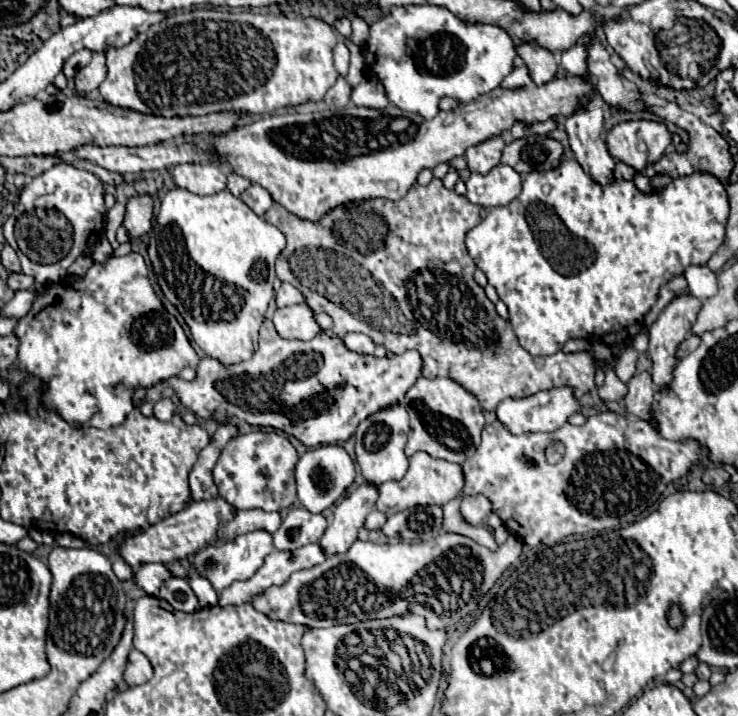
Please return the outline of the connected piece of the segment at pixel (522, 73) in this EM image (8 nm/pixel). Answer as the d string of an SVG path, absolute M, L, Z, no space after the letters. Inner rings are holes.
M526 66L514 68L500 84L500 88L506 88L506 90L520 90L520 88L532 88L532 86L534 86L534 82L532 82Z

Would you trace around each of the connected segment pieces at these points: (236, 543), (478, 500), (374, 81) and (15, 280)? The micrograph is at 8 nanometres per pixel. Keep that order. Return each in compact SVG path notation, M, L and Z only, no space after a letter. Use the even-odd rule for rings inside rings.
M254 530L254 532L248 532L248 534L240 534L234 540L228 540L224 544L210 542L208 546L204 546L202 550L198 550L192 556L192 568L198 576L206 578L212 584L212 588L220 594L234 580L248 580L264 564L264 558L272 550L274 550L272 536L266 530Z
M474 494L474 496L462 496L462 504L460 504L460 514L462 518L472 524L472 526L482 526L486 522L486 518L490 516L492 508L488 498Z
M364 78L354 90L352 90L352 102L356 106L364 106L364 108L376 108L382 110L388 106L386 94L384 94L384 86L380 86L378 78Z
M8 272L8 280L6 280L6 284L12 288L12 290L26 290L26 288L30 288L30 286L34 286L34 278L28 278L26 274L22 274L22 272Z

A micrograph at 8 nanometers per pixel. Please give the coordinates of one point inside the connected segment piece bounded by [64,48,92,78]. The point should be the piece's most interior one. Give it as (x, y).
(82, 57)

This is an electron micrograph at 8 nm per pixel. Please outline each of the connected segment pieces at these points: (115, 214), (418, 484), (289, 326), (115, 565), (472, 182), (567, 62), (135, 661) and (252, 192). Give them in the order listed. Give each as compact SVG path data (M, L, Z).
M116 202L106 212L106 218L104 218L104 232L114 250L120 246L116 240L116 230L118 230L118 226L122 226L122 220L124 220L124 204Z
M416 452L410 456L410 466L404 478L380 484L380 498L376 502L376 508L386 516L392 516L412 506L430 506L430 504L444 506L448 500L462 494L462 486L464 486L464 474L460 470L460 464L432 458L426 452Z
M308 304L298 306L286 306L274 312L272 316L274 328L282 338L298 338L298 340L310 340L316 334L320 334L320 326L312 318L312 310Z
M120 558L112 560L112 570L114 570L114 574L116 574L120 580L130 580L132 568L130 568L124 560L120 560Z
M498 164L486 176L476 172L470 174L470 178L466 180L466 188L466 198L474 204L480 204L484 208L506 206L520 194L522 178L512 166Z
M582 36L574 46L560 52L560 68L564 70L564 76L580 76L586 82L590 82L588 68L586 68L586 56L588 56L586 46L590 42L592 42L590 36Z
M130 650L126 670L124 670L124 680L128 686L138 686L144 684L152 678L152 666L144 654L138 650Z
M252 184L246 192L242 192L242 196L240 196L258 216L262 216L274 202L272 202L272 196L268 194L268 190L264 190L262 186L256 186L256 184Z

